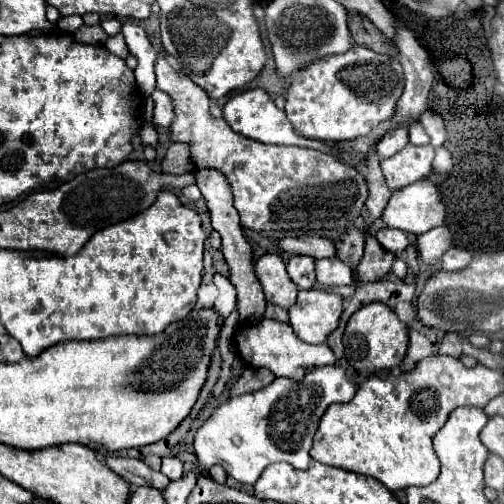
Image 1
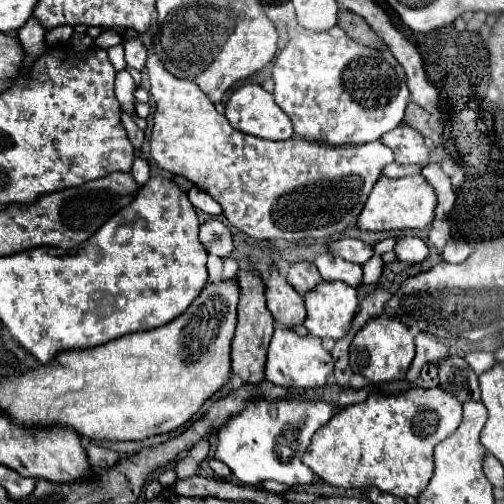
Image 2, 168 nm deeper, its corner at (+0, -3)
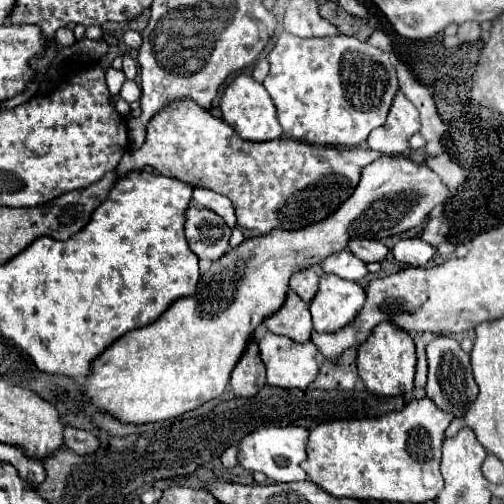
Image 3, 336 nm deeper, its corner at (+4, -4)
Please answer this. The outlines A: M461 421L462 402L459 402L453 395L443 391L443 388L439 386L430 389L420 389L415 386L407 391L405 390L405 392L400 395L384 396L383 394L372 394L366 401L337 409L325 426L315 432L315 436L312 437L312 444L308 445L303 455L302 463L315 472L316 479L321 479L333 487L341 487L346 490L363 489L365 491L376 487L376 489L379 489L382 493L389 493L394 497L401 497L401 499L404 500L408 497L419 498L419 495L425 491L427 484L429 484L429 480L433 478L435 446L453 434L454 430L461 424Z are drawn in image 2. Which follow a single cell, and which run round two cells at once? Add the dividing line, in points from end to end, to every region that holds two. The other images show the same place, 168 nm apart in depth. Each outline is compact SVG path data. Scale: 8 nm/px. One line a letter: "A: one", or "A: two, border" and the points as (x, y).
A: one

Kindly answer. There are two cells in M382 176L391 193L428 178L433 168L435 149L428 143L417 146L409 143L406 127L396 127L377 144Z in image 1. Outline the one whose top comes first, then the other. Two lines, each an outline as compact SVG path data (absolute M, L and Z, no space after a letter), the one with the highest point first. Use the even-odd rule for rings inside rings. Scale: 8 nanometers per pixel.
M396 127L390 134L386 135L381 143L377 144L379 159L390 158L400 152L409 143L409 134L406 127Z
M407 143L405 148L380 161L382 176L391 193L428 178L433 168L435 149L428 143L417 146Z

